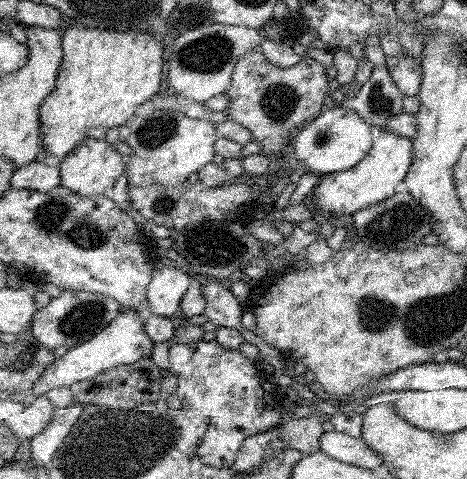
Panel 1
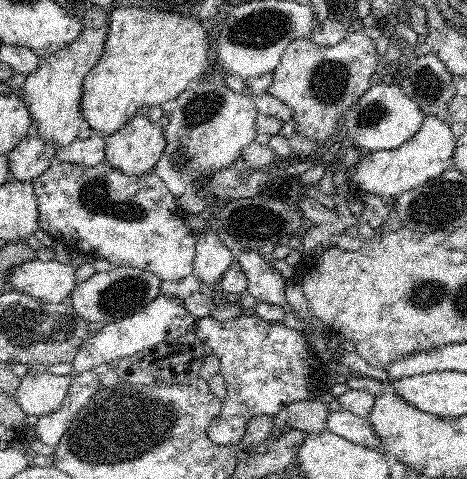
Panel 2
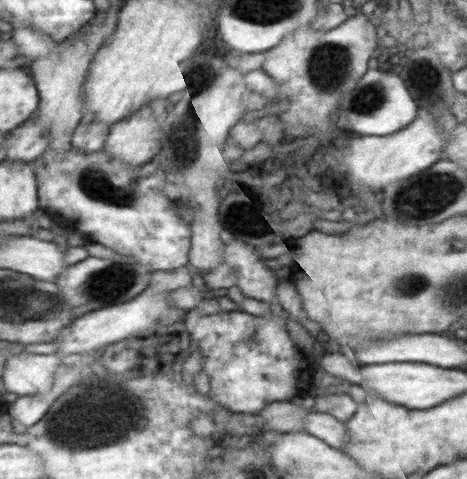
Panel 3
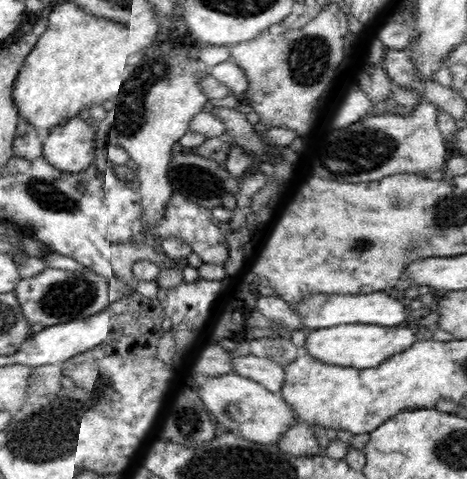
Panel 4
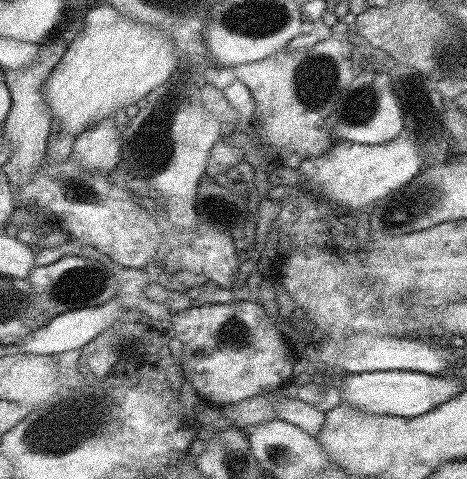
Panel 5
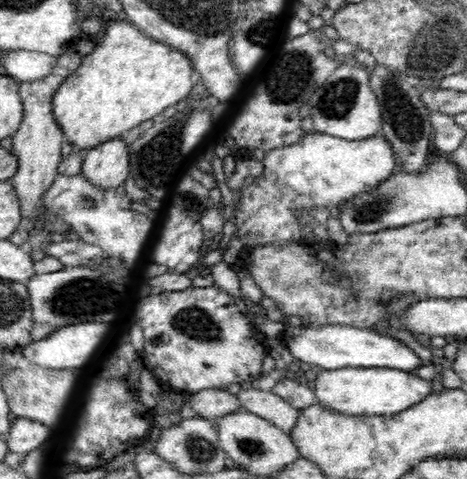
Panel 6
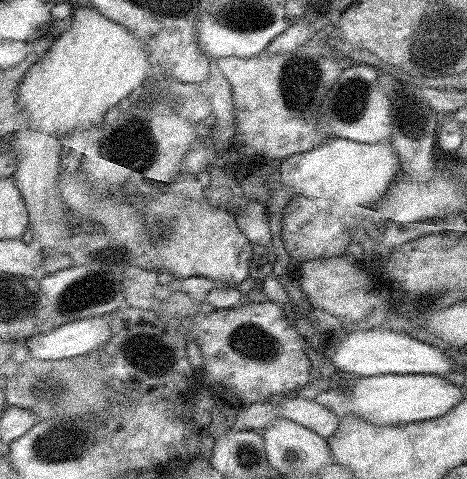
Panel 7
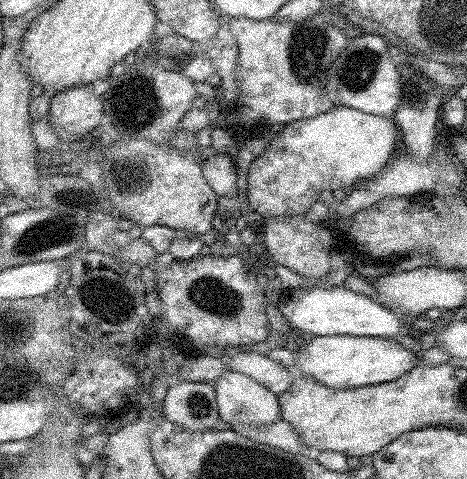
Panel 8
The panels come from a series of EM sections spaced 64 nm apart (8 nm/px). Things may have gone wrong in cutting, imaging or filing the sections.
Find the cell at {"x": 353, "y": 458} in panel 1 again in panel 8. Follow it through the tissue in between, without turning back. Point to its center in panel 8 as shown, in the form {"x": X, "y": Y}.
{"x": 275, "y": 376}

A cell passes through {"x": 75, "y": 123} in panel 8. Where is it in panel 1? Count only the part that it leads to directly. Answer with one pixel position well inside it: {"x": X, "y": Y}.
{"x": 94, "y": 167}

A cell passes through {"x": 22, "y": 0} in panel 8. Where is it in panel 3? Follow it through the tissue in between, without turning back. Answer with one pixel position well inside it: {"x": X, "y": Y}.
{"x": 31, "y": 42}

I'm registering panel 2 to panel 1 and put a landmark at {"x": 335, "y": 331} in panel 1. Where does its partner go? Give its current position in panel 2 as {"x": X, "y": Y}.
{"x": 379, "y": 309}

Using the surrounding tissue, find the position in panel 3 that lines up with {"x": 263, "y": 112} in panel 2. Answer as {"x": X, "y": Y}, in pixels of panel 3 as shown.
{"x": 258, "y": 88}

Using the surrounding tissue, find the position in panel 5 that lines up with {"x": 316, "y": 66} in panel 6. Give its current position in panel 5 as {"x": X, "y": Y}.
{"x": 341, "y": 71}

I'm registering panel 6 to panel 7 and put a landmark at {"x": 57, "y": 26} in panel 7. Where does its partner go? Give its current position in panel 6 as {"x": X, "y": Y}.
{"x": 88, "y": 42}

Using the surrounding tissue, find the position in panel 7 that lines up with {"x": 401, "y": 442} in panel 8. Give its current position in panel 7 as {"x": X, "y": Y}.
{"x": 451, "y": 477}

